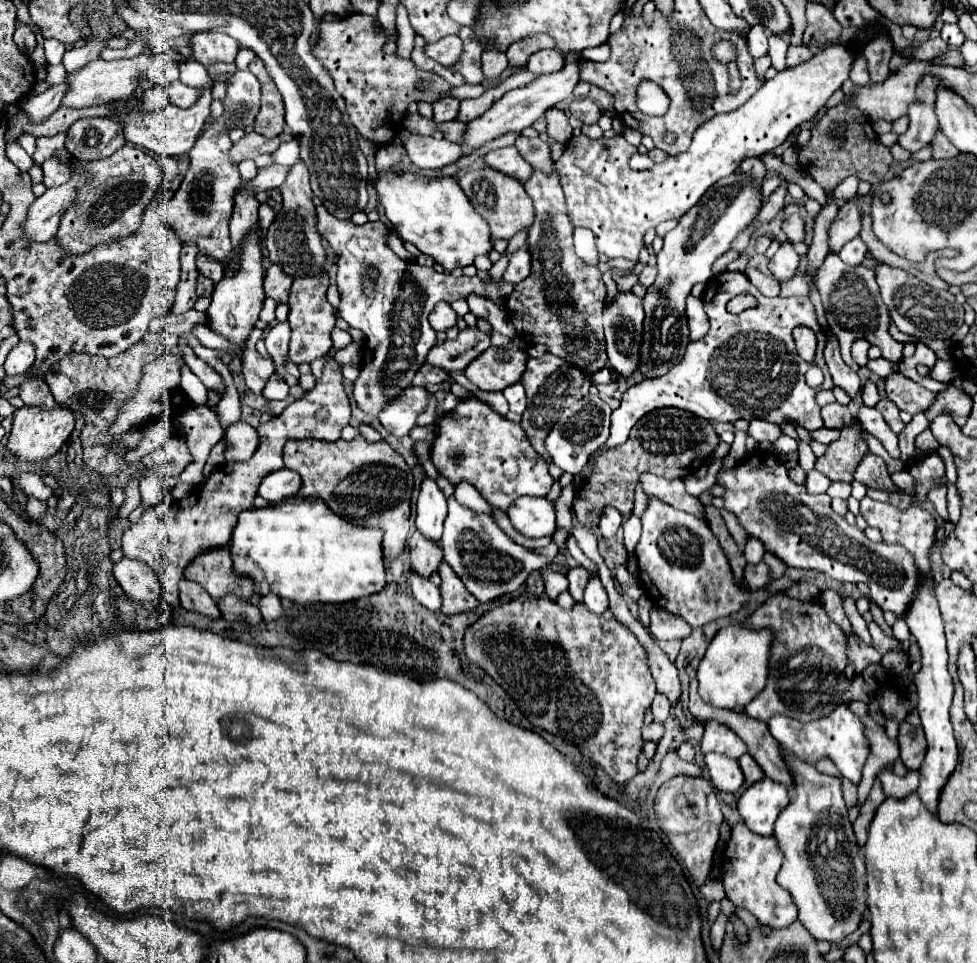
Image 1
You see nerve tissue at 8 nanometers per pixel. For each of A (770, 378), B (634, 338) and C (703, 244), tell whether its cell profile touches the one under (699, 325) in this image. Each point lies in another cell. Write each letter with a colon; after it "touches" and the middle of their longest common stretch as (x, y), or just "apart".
A: touches (708, 321)
B: apart
C: touches (686, 317)

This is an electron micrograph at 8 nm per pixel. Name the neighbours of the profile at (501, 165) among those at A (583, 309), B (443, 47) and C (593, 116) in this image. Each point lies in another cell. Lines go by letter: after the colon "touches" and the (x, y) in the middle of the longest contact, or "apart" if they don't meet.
A: touches (529, 176)
B: apart
C: apart

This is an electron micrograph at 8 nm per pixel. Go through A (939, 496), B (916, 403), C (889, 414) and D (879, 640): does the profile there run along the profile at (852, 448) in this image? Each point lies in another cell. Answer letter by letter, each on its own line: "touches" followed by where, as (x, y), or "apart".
A: apart
B: apart
C: apart
D: apart

